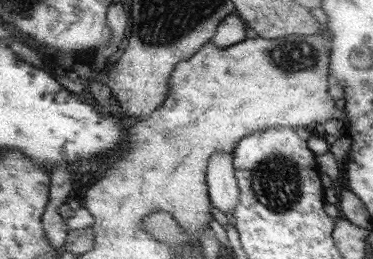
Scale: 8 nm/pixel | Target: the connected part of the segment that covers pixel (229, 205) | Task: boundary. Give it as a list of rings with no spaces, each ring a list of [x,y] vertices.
[[[216,154],[207,172],[211,203],[222,213],[234,214],[241,200],[241,189],[234,168],[234,154]]]

